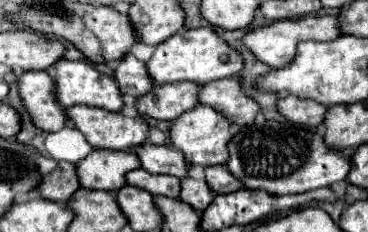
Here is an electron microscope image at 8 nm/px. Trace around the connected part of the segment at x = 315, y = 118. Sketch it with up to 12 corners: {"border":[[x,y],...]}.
{"border":[[294,95],[278,99],[292,123],[318,127],[328,107]]}

